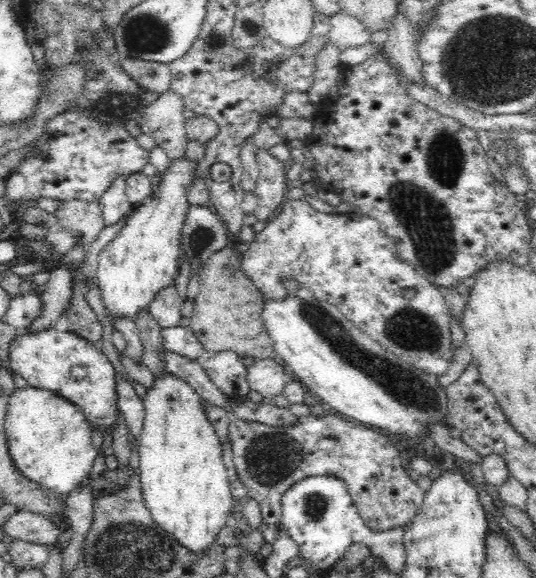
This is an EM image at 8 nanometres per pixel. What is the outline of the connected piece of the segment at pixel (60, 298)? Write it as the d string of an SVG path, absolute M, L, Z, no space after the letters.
M67 266L57 267L50 273L49 281L43 285L40 294L42 310L40 316L18 333L39 333L43 329L55 327L57 319L68 307L72 294L72 275Z

